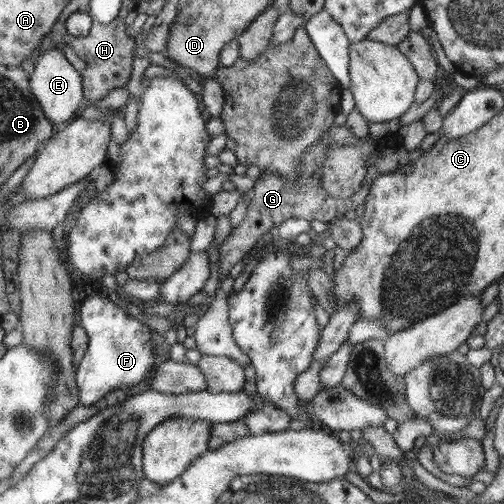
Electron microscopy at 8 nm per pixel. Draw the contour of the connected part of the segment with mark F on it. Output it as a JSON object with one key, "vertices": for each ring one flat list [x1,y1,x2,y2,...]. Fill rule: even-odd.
{"vertices":[[91,295,80,306,80,324,88,335,83,359,76,366,75,381,79,391,79,405,96,407,108,393,129,386,138,386,154,371,152,331,144,323,100,295]]}

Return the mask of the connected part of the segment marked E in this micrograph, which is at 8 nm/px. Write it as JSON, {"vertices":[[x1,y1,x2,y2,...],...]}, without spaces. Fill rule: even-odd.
{"vertices":[[46,50,36,58,34,72,29,75,29,87,40,103,46,118,61,128,78,116,79,111,87,104,83,93,81,75,73,68,60,50]]}

